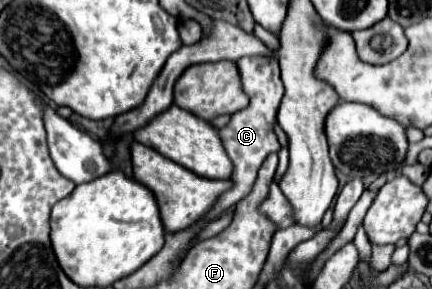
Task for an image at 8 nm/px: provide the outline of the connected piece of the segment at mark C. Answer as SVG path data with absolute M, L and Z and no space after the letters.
M242 57L242 59L238 59L238 61L236 61L236 65L238 65L238 69L240 69L240 77L242 77L244 89L246 89L246 93L248 93L248 97L250 97L250 105L248 105L246 109L242 109L242 111L234 113L234 115L232 115L232 119L230 119L230 123L218 131L218 133L222 135L222 143L226 145L226 153L230 153L230 159L234 161L234 177L232 177L232 181L234 181L234 189L230 189L230 193L226 193L226 197L222 197L222 209L218 209L218 213L220 213L220 211L224 211L224 209L228 209L230 205L236 205L238 201L242 201L242 199L244 199L244 197L252 191L252 187L254 187L254 181L256 181L256 175L258 175L258 169L260 169L262 161L266 159L266 155L268 155L268 153L276 153L276 151L280 149L280 143L278 143L278 139L276 139L276 135L274 135L276 111L278 111L278 105L280 105L280 99L282 99L282 93L284 93L284 87L282 87L282 81L280 81L280 71L278 71L278 59L276 59L276 57Z

